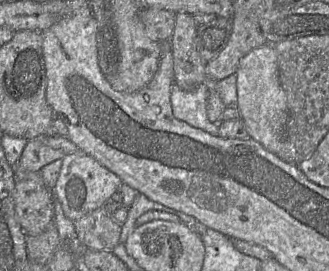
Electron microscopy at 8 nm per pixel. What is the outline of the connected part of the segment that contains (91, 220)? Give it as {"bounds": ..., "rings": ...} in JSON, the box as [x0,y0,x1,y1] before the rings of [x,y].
{"bounds":[74,206,122,251],"rings":[[[105,206],[76,220],[74,227],[77,238],[88,249],[113,251],[119,244],[122,226],[112,219]]]}

